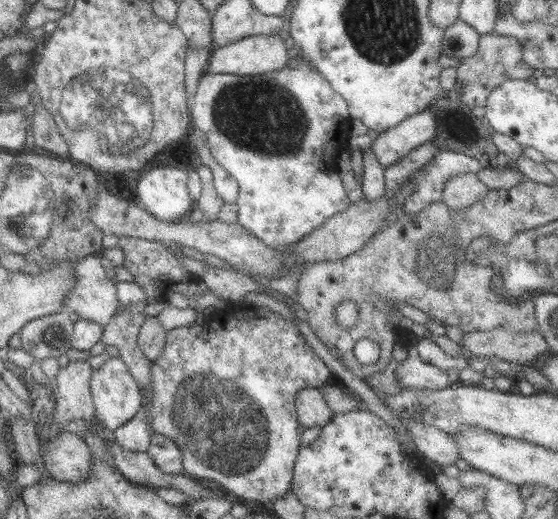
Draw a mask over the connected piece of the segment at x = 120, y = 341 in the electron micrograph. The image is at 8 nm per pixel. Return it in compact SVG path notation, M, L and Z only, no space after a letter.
M135 302L125 307L119 304L111 321L102 327L100 335L101 343L117 349L117 355L138 383L141 395L150 395L150 362L141 353L136 338L146 319L143 310L150 306L148 302Z

